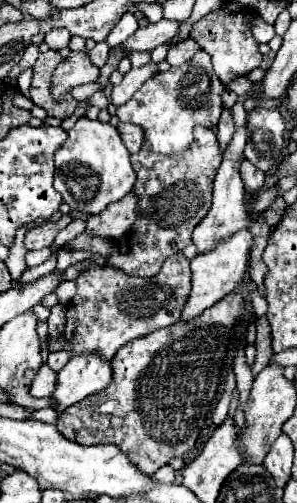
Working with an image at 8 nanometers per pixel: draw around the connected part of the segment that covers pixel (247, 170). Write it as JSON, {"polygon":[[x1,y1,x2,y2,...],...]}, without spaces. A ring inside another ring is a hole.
{"polygon":[[243,160,243,166,241,166,241,180,245,184,245,188,249,192,259,192,263,182,265,182,265,174,261,170,255,170,255,166,251,166,251,162]]}

